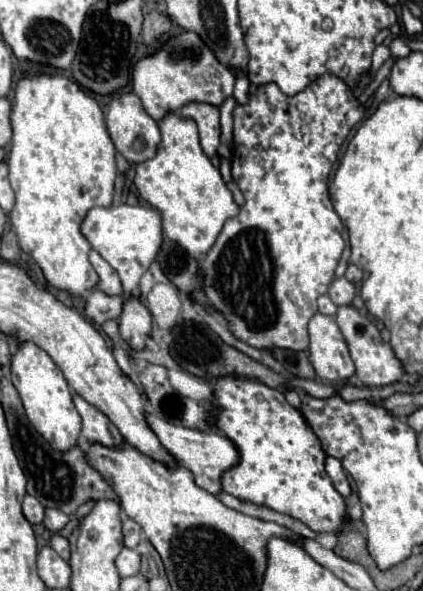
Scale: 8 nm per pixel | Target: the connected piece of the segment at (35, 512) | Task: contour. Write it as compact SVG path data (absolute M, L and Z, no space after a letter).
M25 495L25 501L23 501L23 515L25 515L25 519L27 519L31 525L37 525L37 523L43 521L43 513L45 513L43 505L41 505L35 497Z

